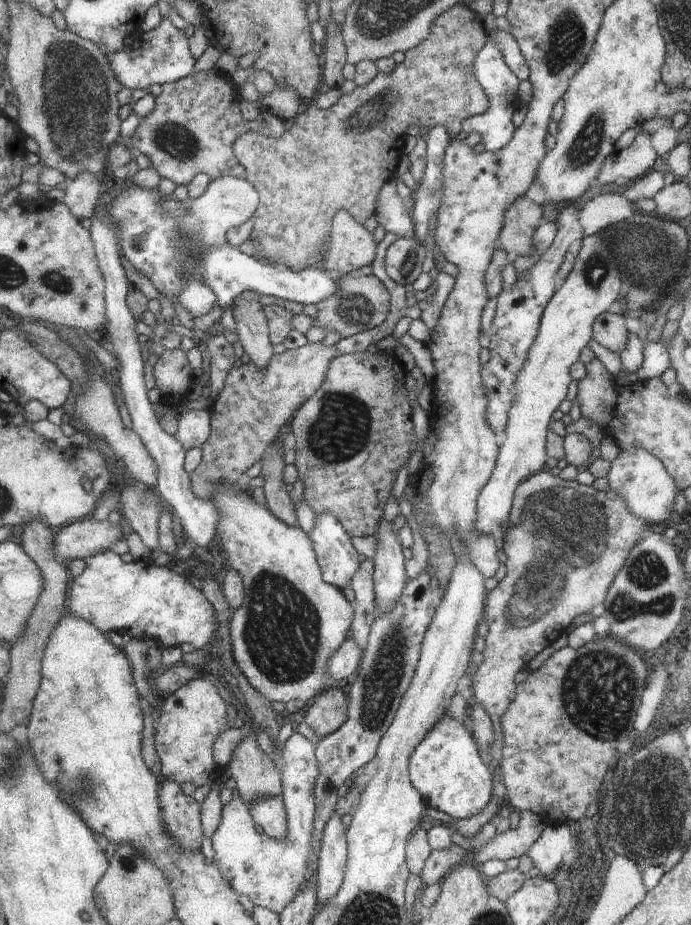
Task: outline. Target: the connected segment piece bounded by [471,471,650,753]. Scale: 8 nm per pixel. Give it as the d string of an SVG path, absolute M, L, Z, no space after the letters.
M538 472L533 476L526 478L522 483L518 484L516 492L514 492L512 506L509 512L508 525L504 527L504 552L506 553L506 568L507 572L504 578L498 583L497 587L487 591L485 598L485 615L483 621L488 624L488 634L485 637L485 648L482 651L483 661L478 665L478 669L472 678L473 690L472 702L482 705L482 708L488 713L493 724L493 731L495 734L494 747L497 753L504 748L503 744L503 730L501 726L501 718L507 711L511 703L515 700L515 692L517 690L516 683L514 683L514 676L522 669L528 669L529 662L539 652L542 652L547 645L552 644L562 634L566 634L566 627L579 614L590 613L592 608L597 604L603 603L606 600L606 595L615 574L624 566L628 558L630 549L650 531L650 524L647 520L636 516L625 503L625 500L617 492L609 489L607 492L598 491L590 486L580 484L578 481L567 481L560 478L558 475L554 476L549 472Z

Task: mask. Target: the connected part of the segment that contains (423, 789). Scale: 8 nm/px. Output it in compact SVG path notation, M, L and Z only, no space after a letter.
M442 715L426 733L422 742L415 746L409 758L409 777L424 804L458 820L469 819L482 812L488 804L492 792L492 775L480 759L477 744L471 734L472 732L466 729L464 724L456 721L450 715Z

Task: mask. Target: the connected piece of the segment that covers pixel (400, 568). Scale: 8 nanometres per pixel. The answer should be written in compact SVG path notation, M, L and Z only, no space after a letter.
M382 519L377 525L377 551L374 556L373 581L375 600L380 613L393 609L410 580L404 570L403 553L398 532L392 532L392 523Z

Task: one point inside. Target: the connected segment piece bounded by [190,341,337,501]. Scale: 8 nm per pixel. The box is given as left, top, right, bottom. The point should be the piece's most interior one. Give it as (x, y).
(246, 418)

